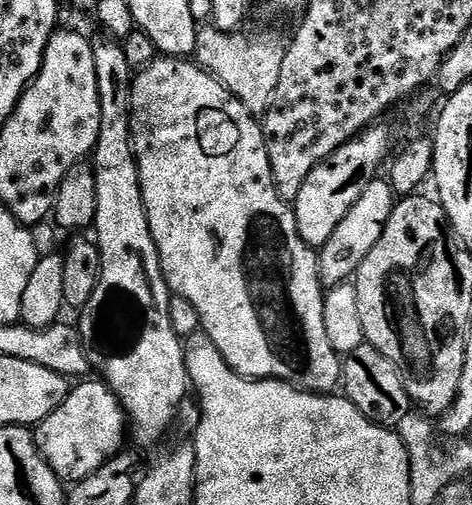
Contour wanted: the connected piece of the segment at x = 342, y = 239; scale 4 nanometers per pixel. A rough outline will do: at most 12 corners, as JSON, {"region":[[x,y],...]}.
{"region":[[387,178],[366,185],[319,248],[325,288],[349,282],[397,202]]}

